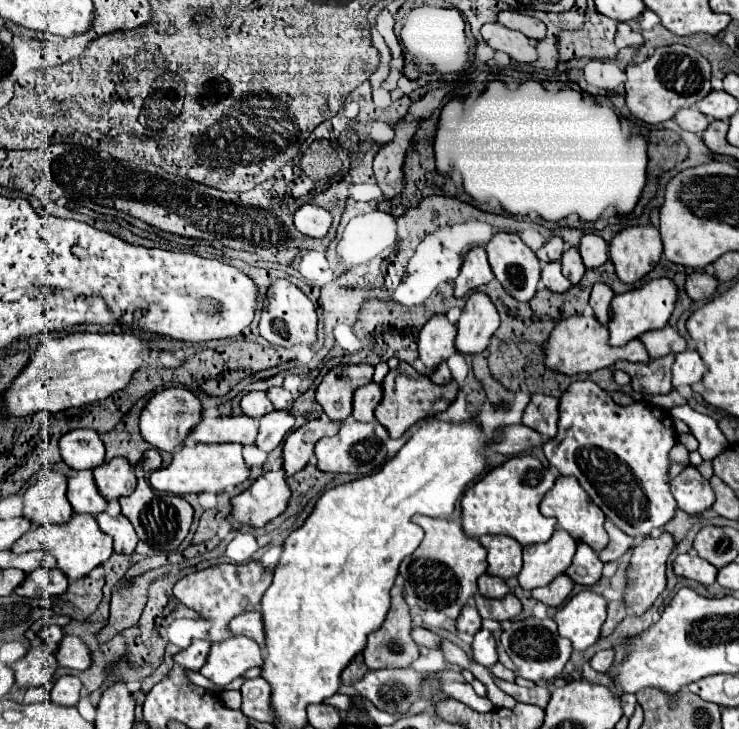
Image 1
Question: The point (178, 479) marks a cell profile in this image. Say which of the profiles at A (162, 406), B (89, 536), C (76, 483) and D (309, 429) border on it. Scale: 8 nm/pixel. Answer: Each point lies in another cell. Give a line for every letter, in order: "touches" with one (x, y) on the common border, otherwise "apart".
A: touches (178, 448)
B: apart
C: apart
D: apart

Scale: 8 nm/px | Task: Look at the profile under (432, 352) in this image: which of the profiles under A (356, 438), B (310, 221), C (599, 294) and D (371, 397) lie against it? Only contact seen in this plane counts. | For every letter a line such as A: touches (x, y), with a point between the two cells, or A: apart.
A: apart
B: apart
C: apart
D: apart

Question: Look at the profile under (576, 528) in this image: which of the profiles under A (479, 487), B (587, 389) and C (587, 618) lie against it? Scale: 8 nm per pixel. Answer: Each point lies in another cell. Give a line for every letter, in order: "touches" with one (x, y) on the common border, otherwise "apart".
A: touches (542, 500)
B: touches (586, 493)
C: apart

